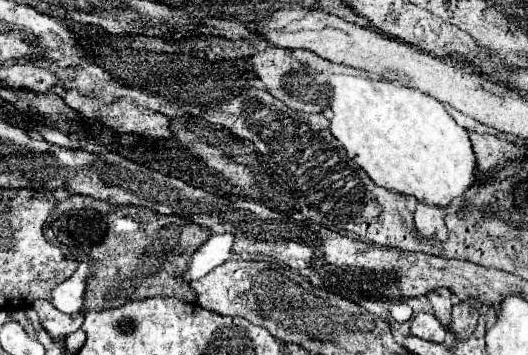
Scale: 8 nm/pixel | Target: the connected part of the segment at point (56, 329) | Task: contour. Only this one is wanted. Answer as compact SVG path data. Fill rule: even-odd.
M38 301L32 305L36 311L38 311L38 317L40 317L40 323L42 327L52 333L52 335L62 335L66 337L68 333L80 329L82 325L82 313L76 313L76 315L64 315L60 313L58 309L54 309L48 301Z

